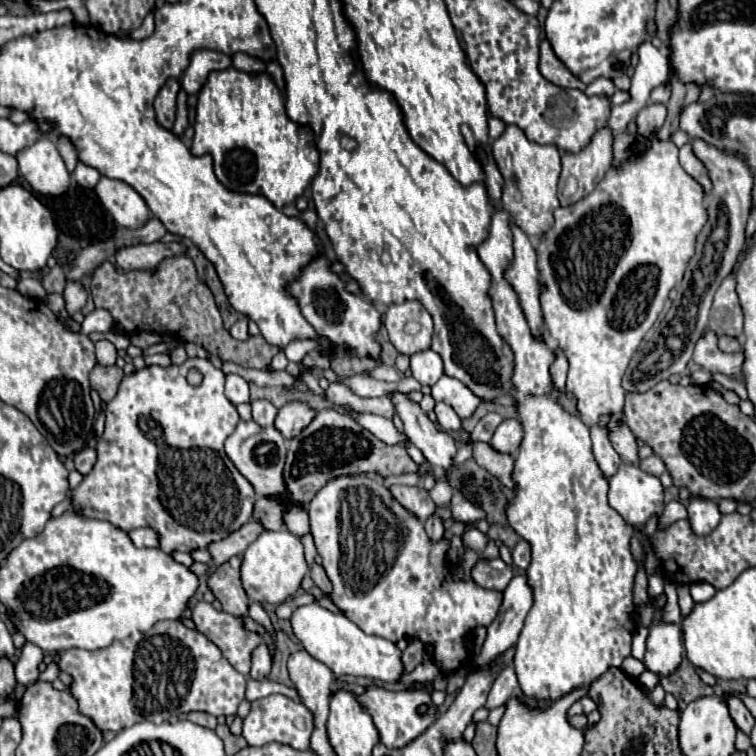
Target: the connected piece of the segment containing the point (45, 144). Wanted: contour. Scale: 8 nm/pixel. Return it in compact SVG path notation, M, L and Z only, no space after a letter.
M41 136L33 146L21 150L17 162L21 176L43 196L61 196L71 188L71 176L49 136Z

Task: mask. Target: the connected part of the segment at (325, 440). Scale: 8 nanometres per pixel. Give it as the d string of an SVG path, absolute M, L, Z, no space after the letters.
M333 408L321 410L315 414L313 422L287 444L287 464L285 464L285 482L293 500L307 506L317 494L317 490L335 476L379 472L383 476L411 474L417 472L417 464L405 452L401 444L389 446L375 438L369 430L359 426L347 414L341 414Z

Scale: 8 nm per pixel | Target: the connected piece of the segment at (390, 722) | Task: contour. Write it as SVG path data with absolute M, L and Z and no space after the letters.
M367 686L365 692L361 696L357 696L357 702L367 710L367 714L371 714L373 724L379 730L381 742L387 748L401 748L405 744L409 744L413 738L423 734L425 728L429 728L435 722L433 714L417 714L417 706L421 706L421 702L429 702L429 706L433 706L431 696L427 692L421 692L421 690L393 692L393 690L379 688L379 686Z

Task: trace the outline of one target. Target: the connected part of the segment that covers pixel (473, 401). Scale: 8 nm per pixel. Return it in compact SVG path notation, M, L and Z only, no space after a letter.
M441 376L431 386L431 396L435 402L449 404L459 414L459 418L469 418L479 406L479 398L469 388L461 386L461 382L449 376Z

